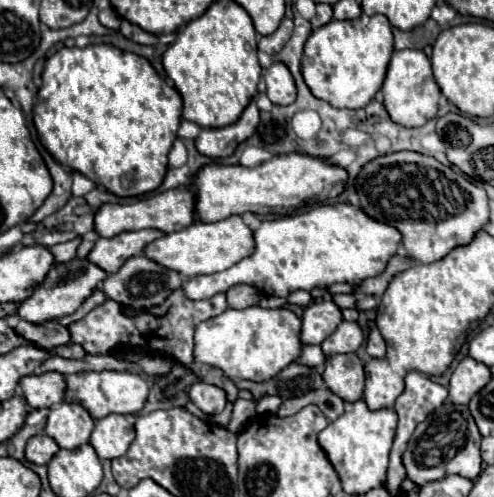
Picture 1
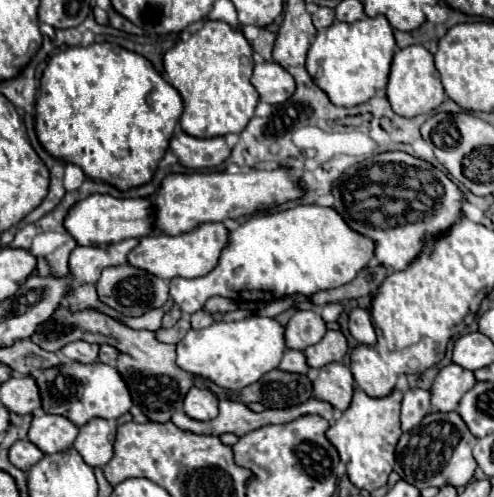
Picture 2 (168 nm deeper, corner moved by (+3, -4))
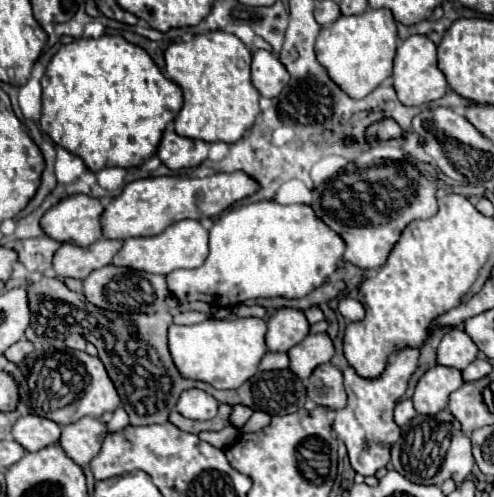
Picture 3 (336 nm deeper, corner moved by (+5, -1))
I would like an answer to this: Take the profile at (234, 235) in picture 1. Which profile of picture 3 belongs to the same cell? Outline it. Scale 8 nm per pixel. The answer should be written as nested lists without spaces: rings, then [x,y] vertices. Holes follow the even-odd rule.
[[[180,220],[158,236],[126,238],[124,246],[114,256],[112,264],[166,276],[178,268],[198,268],[204,264],[206,256],[208,256],[208,230],[198,220]]]

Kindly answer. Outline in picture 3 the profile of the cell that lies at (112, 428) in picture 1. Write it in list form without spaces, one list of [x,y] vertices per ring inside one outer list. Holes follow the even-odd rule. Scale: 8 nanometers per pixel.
[[[86,416],[74,424],[62,426],[62,436],[58,444],[76,464],[86,466],[100,452],[106,434],[108,428],[100,418]]]

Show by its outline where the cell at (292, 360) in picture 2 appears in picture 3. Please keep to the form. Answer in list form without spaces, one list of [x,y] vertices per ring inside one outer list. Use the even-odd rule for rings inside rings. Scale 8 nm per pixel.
[[[266,352],[260,362],[260,370],[284,370],[288,366],[290,358],[286,352]]]

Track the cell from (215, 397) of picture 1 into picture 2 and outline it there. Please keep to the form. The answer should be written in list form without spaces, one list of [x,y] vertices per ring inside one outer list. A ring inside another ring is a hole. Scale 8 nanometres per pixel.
[[[192,387],[184,399],[184,413],[196,421],[210,421],[218,415],[218,399],[208,389]]]

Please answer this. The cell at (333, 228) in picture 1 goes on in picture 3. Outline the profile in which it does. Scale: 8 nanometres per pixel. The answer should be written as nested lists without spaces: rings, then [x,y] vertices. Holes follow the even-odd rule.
[[[254,202],[242,204],[238,208],[226,210],[220,214],[210,230],[210,254],[200,268],[194,270],[174,270],[166,276],[168,290],[178,298],[180,304],[188,304],[194,300],[208,302],[210,306],[232,308],[250,298],[302,298],[308,296],[314,288],[320,288],[330,274],[338,270],[346,250],[346,242],[332,228],[328,228],[322,220],[318,220],[316,212],[306,204],[278,204],[278,202]]]

